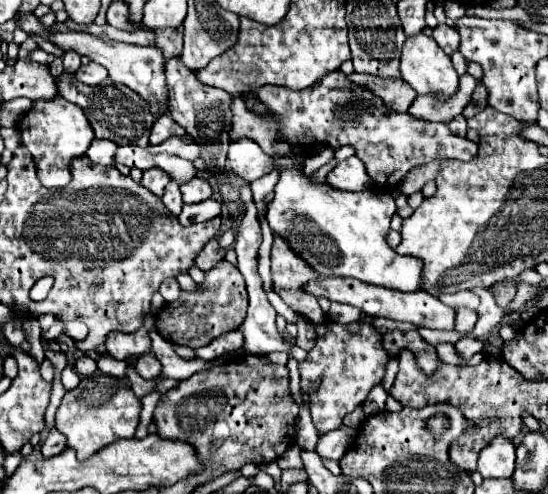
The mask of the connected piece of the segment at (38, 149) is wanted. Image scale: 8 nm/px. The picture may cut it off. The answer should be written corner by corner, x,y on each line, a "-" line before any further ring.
61,96
53,102
33,102
33,108
19,122
19,132
21,142
35,160
39,180
47,188
63,188
71,182
71,162
81,158
93,140
93,128
83,110

